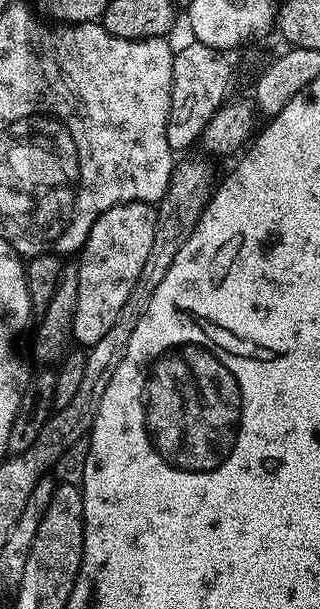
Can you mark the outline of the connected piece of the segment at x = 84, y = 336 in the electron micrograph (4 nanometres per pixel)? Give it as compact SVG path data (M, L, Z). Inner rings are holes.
M132 200L128 204L117 204L115 208L108 209L94 223L86 243L80 249L82 261L77 261L76 264L78 297L74 315L74 340L79 345L89 346L100 342L100 338L104 338L104 334L108 334L108 330L112 330L112 326L120 314L120 306L124 306L124 302L128 302L128 294L132 294L132 286L136 286L136 278L140 278L140 270L144 270L144 262L152 250L152 238L156 238L157 229L158 213L155 205L141 204L139 200Z

